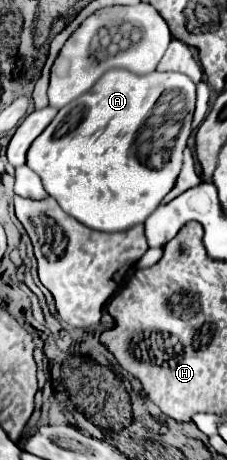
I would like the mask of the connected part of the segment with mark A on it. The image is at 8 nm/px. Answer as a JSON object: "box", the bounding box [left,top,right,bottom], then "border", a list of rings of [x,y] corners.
{"box":[26,69,194,231],"border":[[[110,69],[86,95],[80,95],[80,99],[62,107],[30,145],[26,165],[42,179],[46,193],[86,227],[98,231],[126,231],[144,223],[174,187],[174,179],[182,167],[182,151],[190,137],[194,109],[188,105],[188,129],[180,129],[170,161],[162,163],[160,169],[150,169],[140,163],[134,143],[134,133],[138,133],[150,117],[162,95],[162,87],[166,91],[162,81],[166,81],[166,77],[158,71],[136,75],[128,69]]]}

